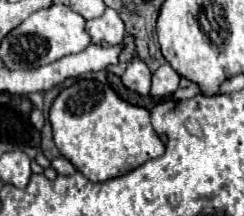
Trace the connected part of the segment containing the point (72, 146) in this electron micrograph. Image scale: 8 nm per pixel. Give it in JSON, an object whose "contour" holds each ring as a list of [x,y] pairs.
{"contour":[[[79,79],[71,87],[65,87],[53,101],[49,111],[49,121],[53,129],[53,141],[61,155],[69,159],[77,171],[81,171],[91,181],[107,181],[121,177],[149,159],[157,159],[165,153],[165,145],[157,137],[151,127],[149,111],[137,105],[123,101],[107,83],[99,83],[95,79]]]}

